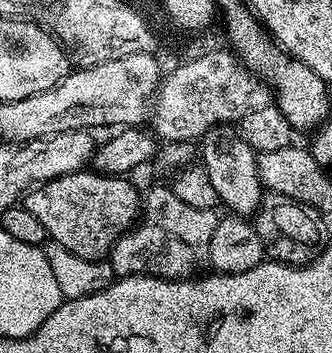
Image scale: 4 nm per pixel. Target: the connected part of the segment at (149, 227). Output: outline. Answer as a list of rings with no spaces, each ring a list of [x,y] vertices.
[[[171,186],[152,187],[142,199],[142,214],[134,229],[129,229],[117,239],[110,252],[112,274],[156,275],[159,279],[183,279],[193,274],[192,270],[208,254],[210,237],[218,222],[215,210],[194,209],[186,201],[178,201]]]

